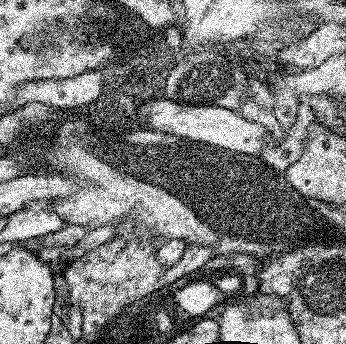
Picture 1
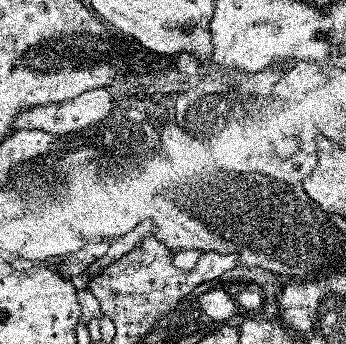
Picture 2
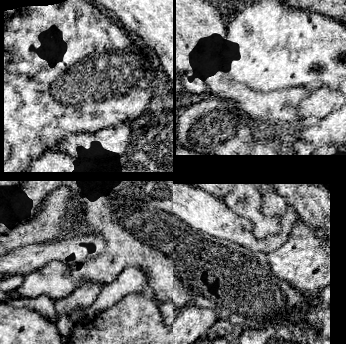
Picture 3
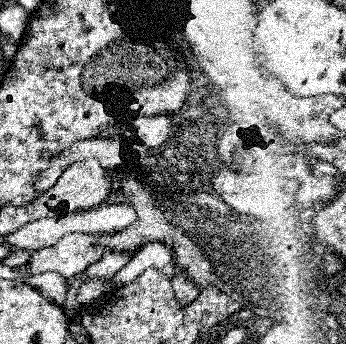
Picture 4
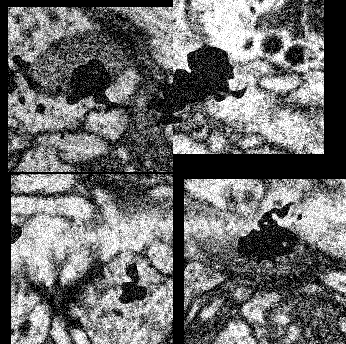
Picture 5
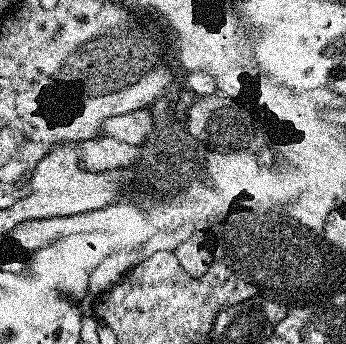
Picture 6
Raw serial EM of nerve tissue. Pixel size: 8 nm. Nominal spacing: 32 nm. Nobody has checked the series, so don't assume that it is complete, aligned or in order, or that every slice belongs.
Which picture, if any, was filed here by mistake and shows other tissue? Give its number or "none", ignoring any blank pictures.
none

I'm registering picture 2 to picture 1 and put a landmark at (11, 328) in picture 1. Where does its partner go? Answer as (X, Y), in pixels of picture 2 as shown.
(33, 343)

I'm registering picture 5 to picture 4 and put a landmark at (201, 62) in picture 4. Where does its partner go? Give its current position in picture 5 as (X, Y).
(145, 52)

